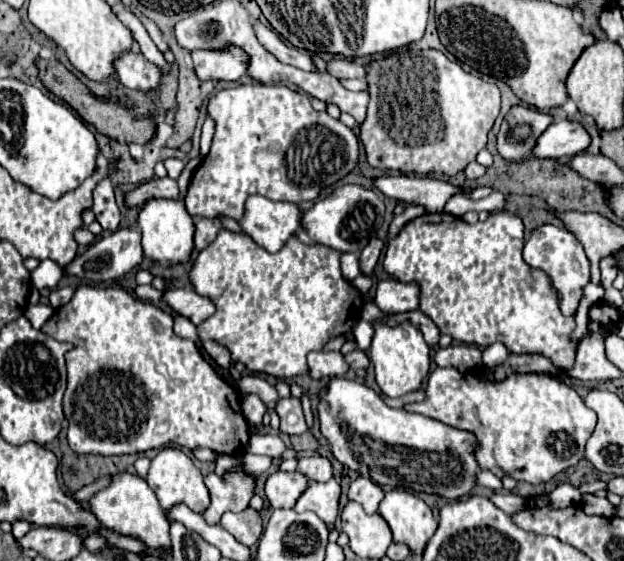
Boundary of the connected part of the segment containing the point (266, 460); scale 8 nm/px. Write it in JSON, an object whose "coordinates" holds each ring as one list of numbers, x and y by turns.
{"coordinates":[[246,452,242,468,244,468,246,472,252,472,254,476,258,476,260,472,266,472,266,470,270,468,270,464,272,464,272,458,270,458,270,456,254,456,254,454,248,454,248,452]]}

